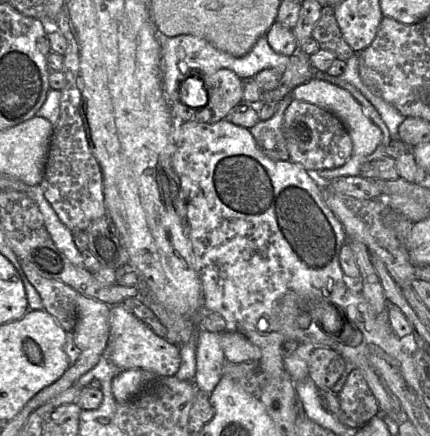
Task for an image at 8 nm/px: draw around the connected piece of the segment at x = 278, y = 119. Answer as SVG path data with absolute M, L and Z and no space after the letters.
M287 94L280 102L276 113L267 120L258 121L250 132L264 155L275 161L290 160L282 125L287 106L293 101L292 95Z

